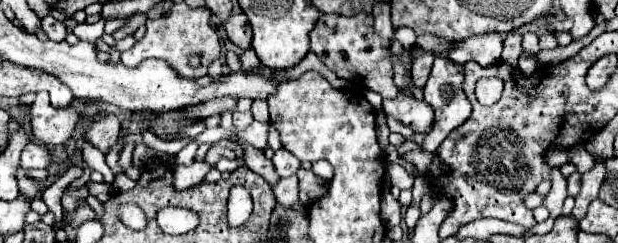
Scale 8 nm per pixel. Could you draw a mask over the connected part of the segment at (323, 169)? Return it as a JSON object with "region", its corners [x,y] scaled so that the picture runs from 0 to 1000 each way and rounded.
{"region":[[[510,663],[510,671],[506,671],[506,712],[510,712],[513,728],[526,737],[526,745],[536,745],[536,737],[539,737],[539,687],[536,687],[536,671],[529,671],[529,663]]]}

